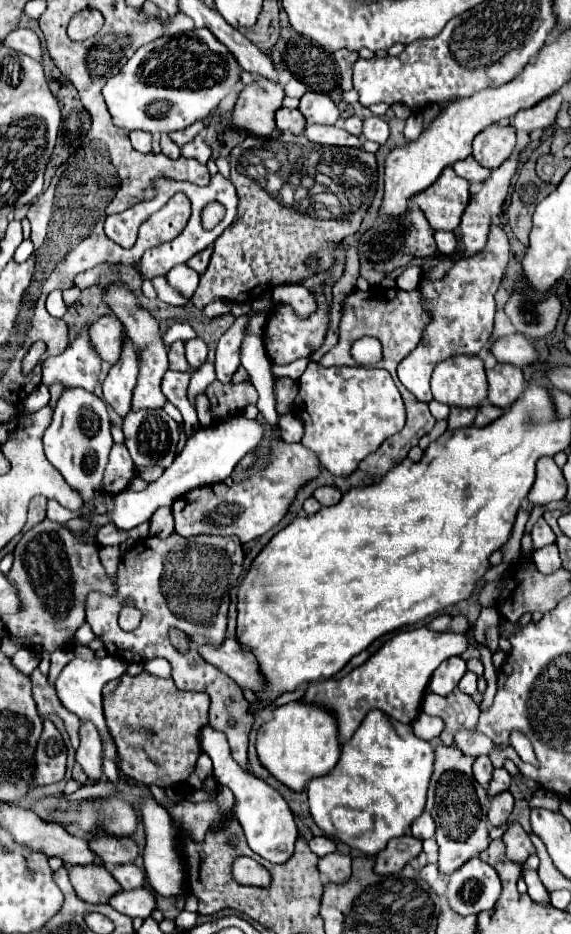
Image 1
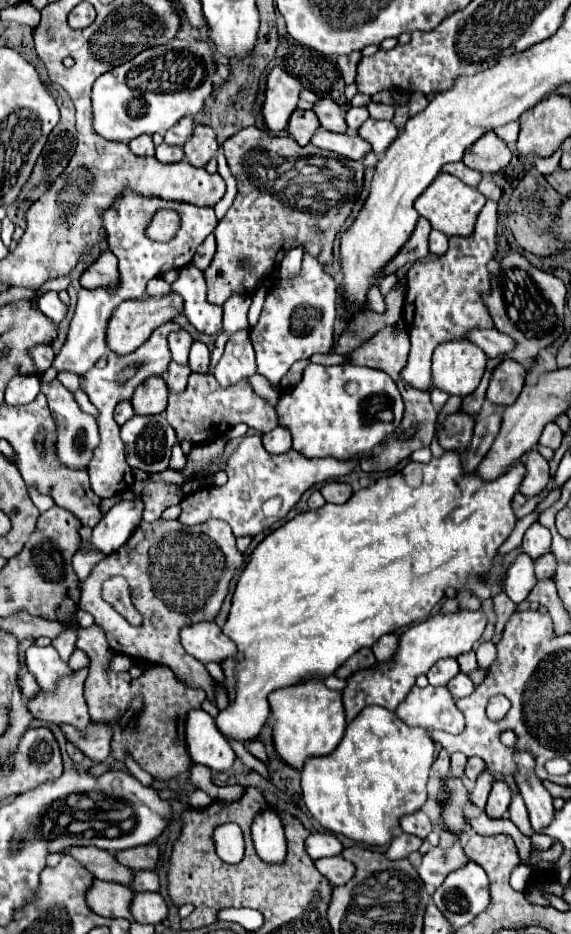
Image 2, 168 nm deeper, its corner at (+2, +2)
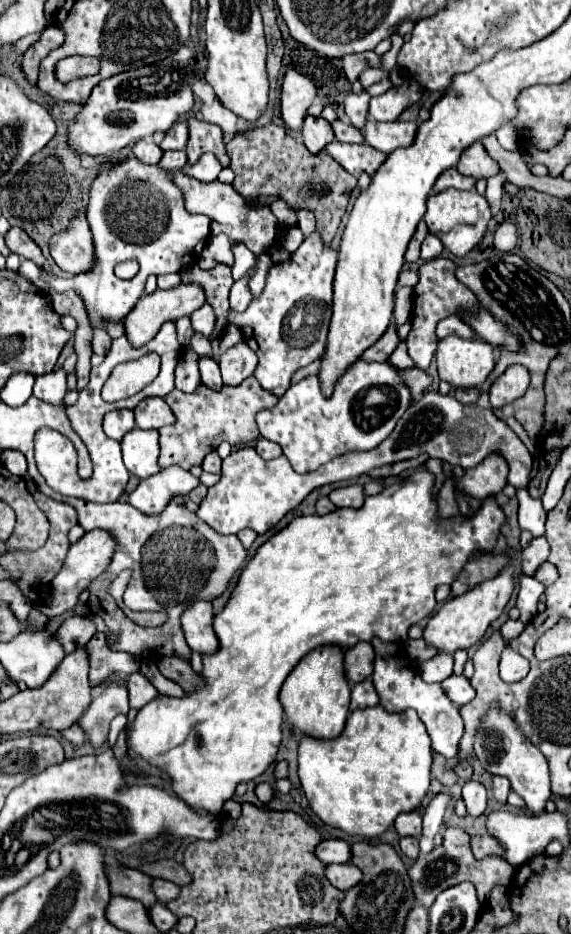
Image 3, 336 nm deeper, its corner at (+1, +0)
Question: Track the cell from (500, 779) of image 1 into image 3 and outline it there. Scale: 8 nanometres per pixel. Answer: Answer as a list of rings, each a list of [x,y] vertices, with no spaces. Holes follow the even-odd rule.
[[[466,782],[462,788],[462,800],[470,816],[482,816],[486,810],[486,786],[480,782]]]

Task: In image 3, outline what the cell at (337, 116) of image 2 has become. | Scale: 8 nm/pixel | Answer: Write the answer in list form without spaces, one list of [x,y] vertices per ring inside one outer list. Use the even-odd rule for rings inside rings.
[[[334,120],[332,122],[332,128],[334,128],[336,140],[340,140],[340,142],[354,142],[354,144],[364,142],[362,132],[358,128],[354,128],[352,124],[344,124],[342,120]]]

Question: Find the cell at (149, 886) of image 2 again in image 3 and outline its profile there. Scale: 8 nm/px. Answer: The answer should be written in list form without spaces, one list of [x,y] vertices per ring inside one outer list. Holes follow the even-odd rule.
[[[154,880],[152,890],[154,890],[158,902],[166,904],[166,902],[170,902],[170,900],[174,900],[178,896],[180,888],[174,882],[168,882],[168,880]]]

